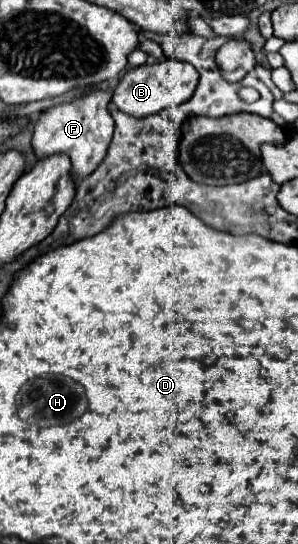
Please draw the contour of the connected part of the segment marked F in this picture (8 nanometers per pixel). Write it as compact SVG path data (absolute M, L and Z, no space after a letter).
M83 87L83 95L45 109L35 121L33 149L37 157L67 153L73 163L73 169L71 169L73 179L81 179L93 173L99 167L99 163L105 159L109 143L113 139L113 117L107 109L111 95L113 95L111 89Z

